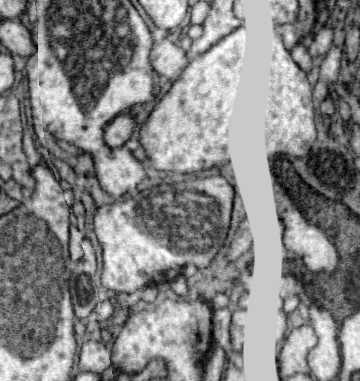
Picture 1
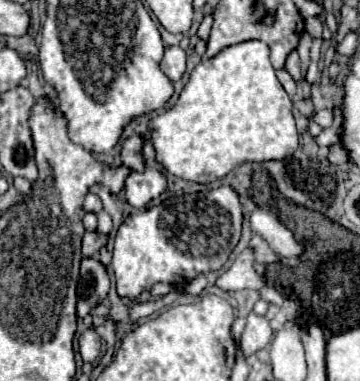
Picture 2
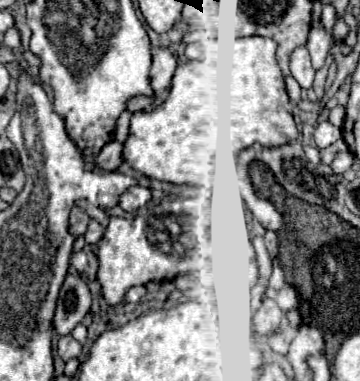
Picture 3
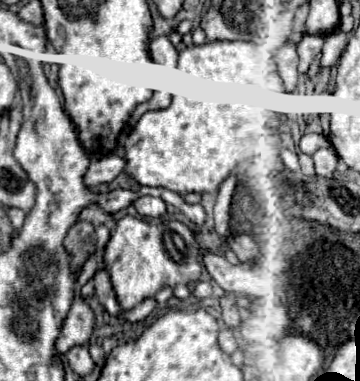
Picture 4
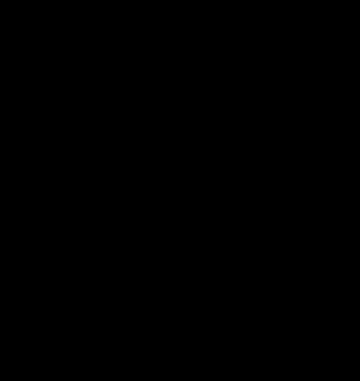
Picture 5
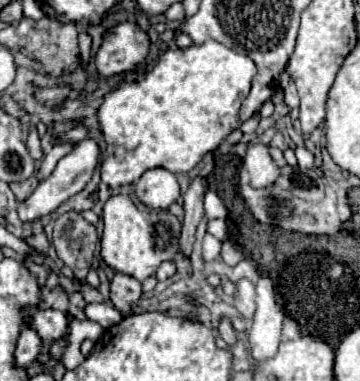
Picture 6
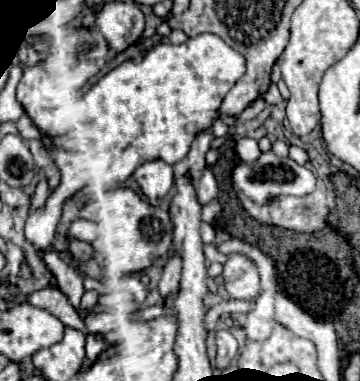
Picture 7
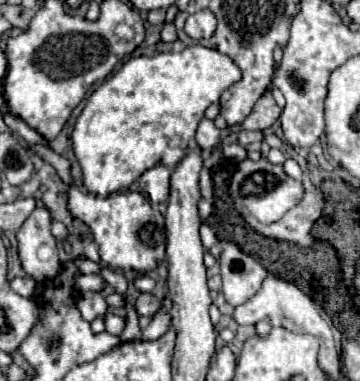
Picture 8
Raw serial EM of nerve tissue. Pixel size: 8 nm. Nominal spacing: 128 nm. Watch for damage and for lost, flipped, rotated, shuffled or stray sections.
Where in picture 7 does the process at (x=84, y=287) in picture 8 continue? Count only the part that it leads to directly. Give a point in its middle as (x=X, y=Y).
(x=70, y=283)

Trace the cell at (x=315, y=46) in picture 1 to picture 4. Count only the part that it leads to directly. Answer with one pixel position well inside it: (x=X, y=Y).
(x=311, y=48)

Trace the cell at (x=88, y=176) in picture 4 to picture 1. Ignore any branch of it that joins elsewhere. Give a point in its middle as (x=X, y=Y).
(x=118, y=132)

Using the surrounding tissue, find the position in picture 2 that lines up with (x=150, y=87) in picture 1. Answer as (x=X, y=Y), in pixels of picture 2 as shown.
(x=169, y=97)

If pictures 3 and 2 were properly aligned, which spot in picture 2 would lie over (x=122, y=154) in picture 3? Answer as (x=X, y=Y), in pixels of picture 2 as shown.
(x=134, y=147)

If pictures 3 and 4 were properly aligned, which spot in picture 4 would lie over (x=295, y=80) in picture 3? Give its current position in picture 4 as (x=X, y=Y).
(x=286, y=70)

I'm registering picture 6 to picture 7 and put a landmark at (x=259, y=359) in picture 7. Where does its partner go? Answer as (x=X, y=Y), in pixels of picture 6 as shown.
(x=261, y=366)

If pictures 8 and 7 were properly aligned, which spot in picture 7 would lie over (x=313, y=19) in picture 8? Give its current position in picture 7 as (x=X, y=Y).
(x=311, y=12)

